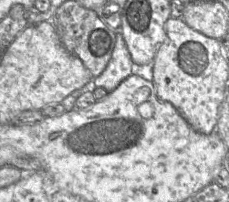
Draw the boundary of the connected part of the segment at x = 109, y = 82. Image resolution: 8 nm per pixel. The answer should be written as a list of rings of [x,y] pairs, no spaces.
[[[115,31],[115,33],[115,47],[108,64],[99,76],[92,79],[95,88],[104,88],[109,93],[134,73],[135,68],[122,34],[120,31]]]

